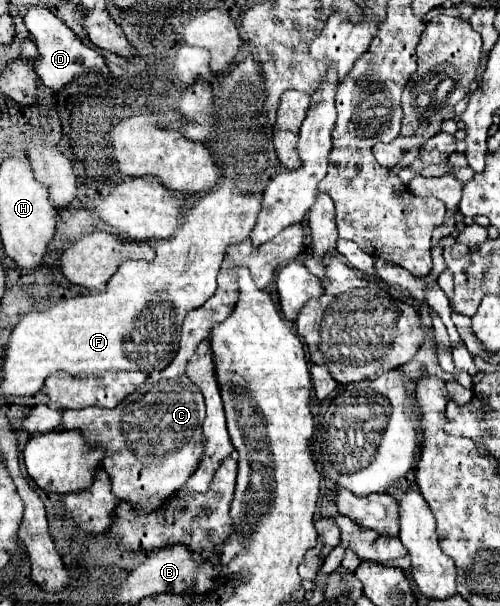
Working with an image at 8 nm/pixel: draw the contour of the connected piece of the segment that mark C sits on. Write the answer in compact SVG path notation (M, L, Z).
M218 281L215 294L201 308L187 314L187 318L183 322L183 330L181 330L179 352L173 358L173 362L167 368L149 374L145 384L139 390L135 390L133 394L129 394L119 406L115 406L111 410L85 408L85 410L63 410L61 412L61 416L63 416L61 430L81 430L81 434L85 436L87 442L105 450L101 468L105 464L105 472L109 474L111 484L113 484L113 494L119 500L129 502L137 514L149 514L155 508L159 508L159 504L163 504L163 500L167 500L171 494L175 494L179 488L183 488L183 484L187 482L187 476L191 476L191 472L195 470L195 464L199 464L199 456L203 454L201 426L205 420L205 404L203 404L203 396L201 396L199 388L195 384L191 384L191 380L185 376L185 364L193 356L197 344L207 338L211 324L225 320L229 310L237 303L238 297L238 285L220 285L220 281Z

